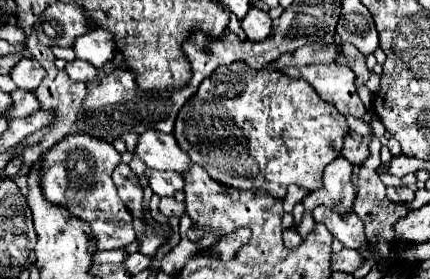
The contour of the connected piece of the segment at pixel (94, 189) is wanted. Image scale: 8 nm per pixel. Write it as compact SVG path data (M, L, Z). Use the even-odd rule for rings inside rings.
M67 135L55 143L43 155L43 193L51 203L67 207L79 219L87 221L93 229L97 249L119 249L137 241L137 233L131 223L131 213L117 195L111 179L113 169L121 163L119 151L107 141L95 141L93 137Z

